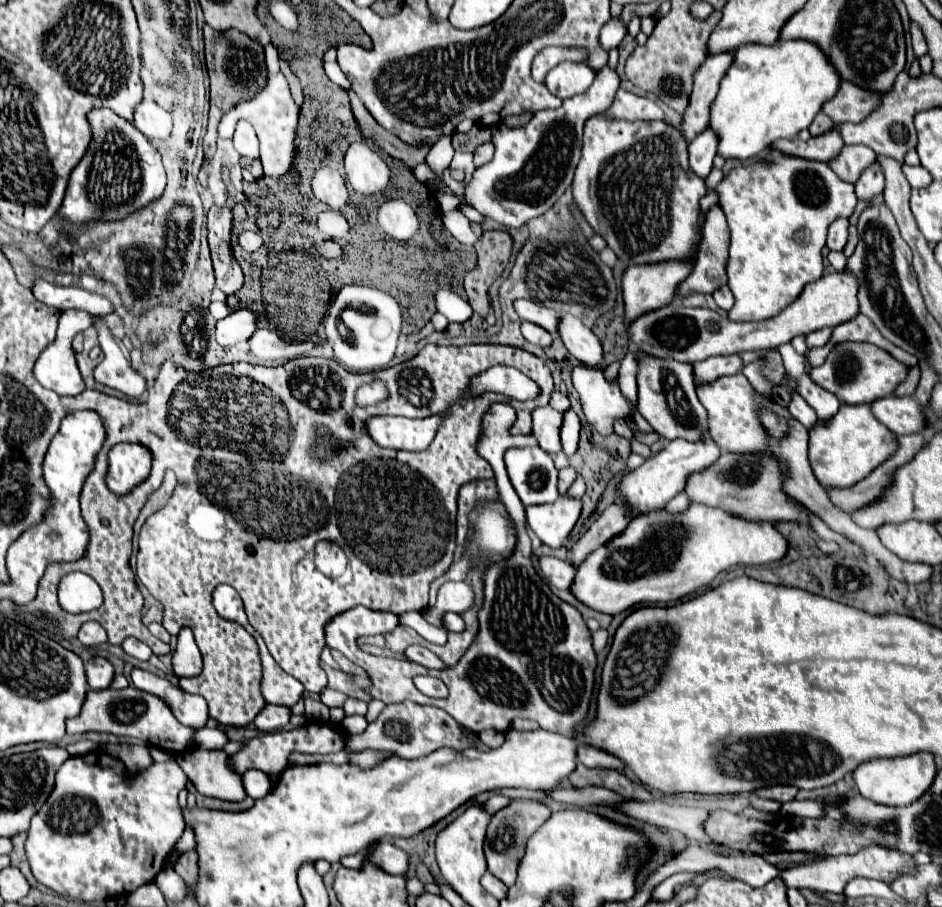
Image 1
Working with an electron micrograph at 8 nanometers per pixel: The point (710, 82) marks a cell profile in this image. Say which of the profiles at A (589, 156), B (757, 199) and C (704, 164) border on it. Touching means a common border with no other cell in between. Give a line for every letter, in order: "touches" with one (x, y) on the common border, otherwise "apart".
A: touches (684, 136)
B: apart
C: touches (699, 133)

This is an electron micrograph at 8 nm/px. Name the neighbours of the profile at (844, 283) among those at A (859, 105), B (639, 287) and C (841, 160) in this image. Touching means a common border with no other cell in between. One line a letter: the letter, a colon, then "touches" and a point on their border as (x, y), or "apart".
A: apart
B: touches (649, 311)
C: apart

